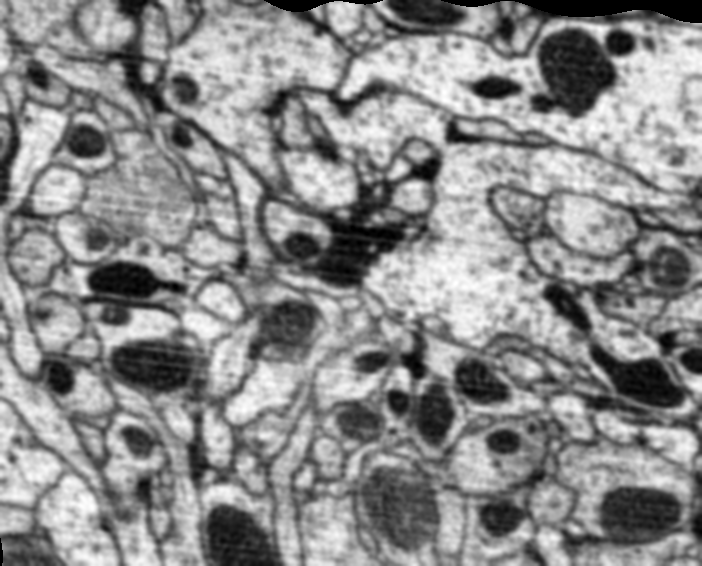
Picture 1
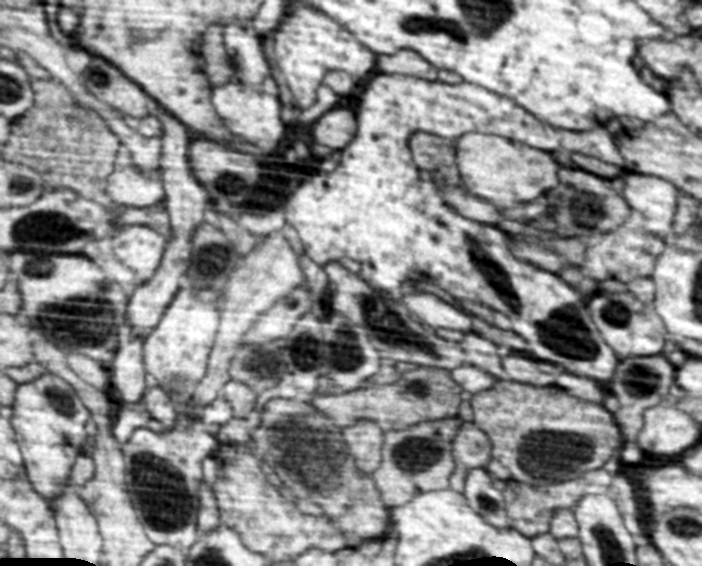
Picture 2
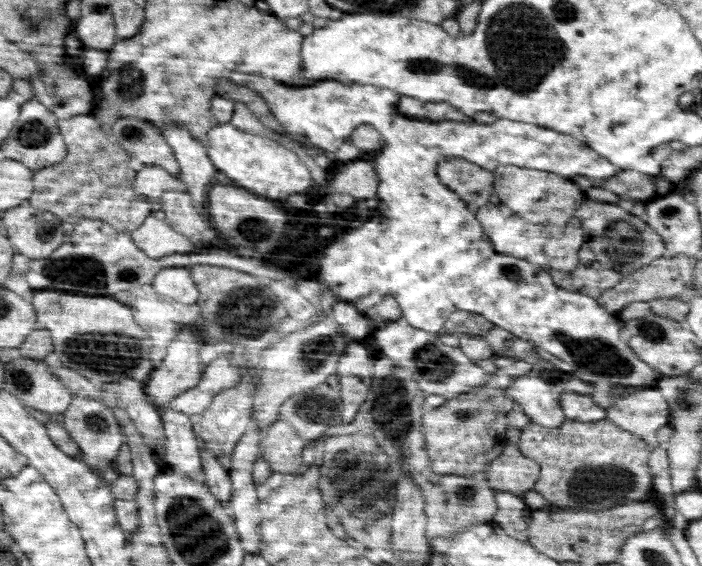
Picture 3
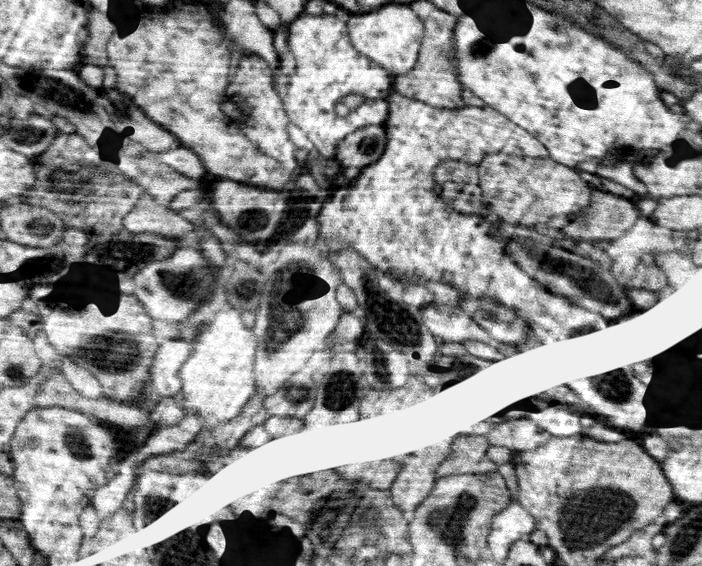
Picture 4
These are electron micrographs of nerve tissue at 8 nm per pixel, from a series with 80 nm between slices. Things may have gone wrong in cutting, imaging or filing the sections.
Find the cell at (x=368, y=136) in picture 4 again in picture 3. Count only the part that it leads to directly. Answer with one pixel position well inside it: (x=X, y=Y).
(x=360, y=179)

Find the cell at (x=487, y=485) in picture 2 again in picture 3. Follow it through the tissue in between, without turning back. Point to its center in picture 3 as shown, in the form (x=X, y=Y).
(x=512, y=508)

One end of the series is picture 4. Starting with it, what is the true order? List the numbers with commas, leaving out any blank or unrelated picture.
4, 2, 1, 3

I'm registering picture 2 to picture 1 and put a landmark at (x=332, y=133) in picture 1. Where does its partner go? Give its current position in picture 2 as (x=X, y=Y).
(x=254, y=70)

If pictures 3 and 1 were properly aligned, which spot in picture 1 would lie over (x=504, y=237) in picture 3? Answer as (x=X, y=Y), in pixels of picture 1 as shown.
(x=551, y=261)

